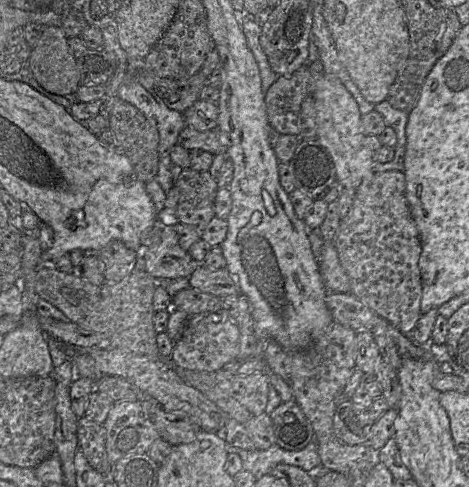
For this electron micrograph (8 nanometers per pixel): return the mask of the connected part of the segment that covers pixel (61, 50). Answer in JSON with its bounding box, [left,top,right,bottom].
[26,25,80,96]

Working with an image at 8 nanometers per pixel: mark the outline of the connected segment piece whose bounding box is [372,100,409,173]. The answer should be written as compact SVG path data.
M387 100L375 104L374 110L380 113L387 126L394 129L397 136L397 144L394 148L394 158L387 163L374 163L373 172L385 172L390 170L398 170L404 172L404 156L406 152L406 126L408 114L396 108L393 108Z

